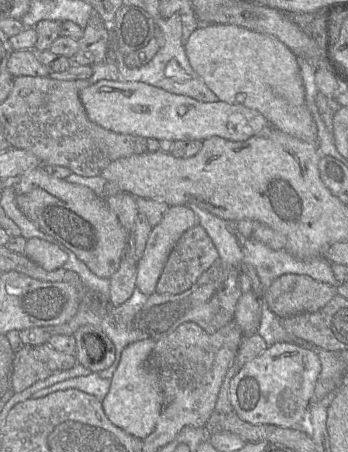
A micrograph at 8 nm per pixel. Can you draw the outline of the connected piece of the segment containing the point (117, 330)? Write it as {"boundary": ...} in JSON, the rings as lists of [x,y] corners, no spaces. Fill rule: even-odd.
{"boundary":[[[136,287],[131,297],[121,305],[113,305],[102,321],[102,330],[115,346],[115,360],[109,368],[97,373],[100,377],[111,380],[119,364],[123,349],[132,342],[147,338],[144,332],[133,326],[133,319],[145,305],[147,297]]]}

